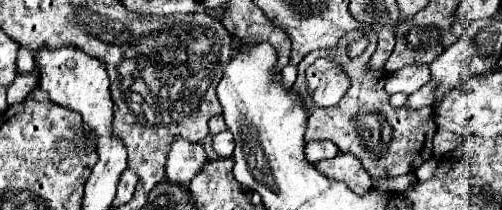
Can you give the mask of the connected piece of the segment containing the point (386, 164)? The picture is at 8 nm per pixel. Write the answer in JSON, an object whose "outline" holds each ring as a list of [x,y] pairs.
{"outline":[[[367,30],[365,36],[369,38],[369,44],[363,54],[349,58],[349,56],[323,56],[337,62],[345,74],[351,80],[351,86],[347,94],[331,108],[317,108],[311,102],[309,92],[305,90],[305,68],[315,62],[319,56],[319,50],[307,54],[299,62],[299,76],[295,80],[293,90],[301,96],[305,108],[307,108],[307,132],[305,140],[331,140],[337,144],[341,152],[349,152],[357,156],[363,164],[363,168],[371,174],[371,178],[393,178],[403,176],[409,172],[415,172],[421,164],[425,164],[433,156],[433,134],[435,134],[435,122],[431,116],[431,108],[393,108],[389,104],[389,96],[383,90],[387,72],[385,70],[367,70],[365,64],[369,62],[373,50],[377,48],[377,34],[373,30]]]}

